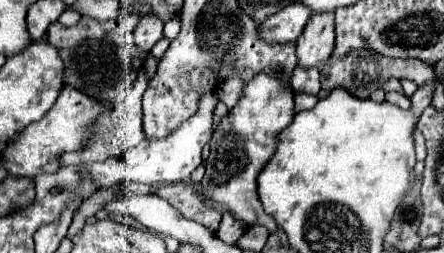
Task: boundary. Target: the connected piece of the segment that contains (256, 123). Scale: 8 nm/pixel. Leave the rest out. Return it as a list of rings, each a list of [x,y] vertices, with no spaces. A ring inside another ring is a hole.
[[[266,74],[254,76],[254,80],[244,86],[242,100],[230,110],[220,128],[212,134],[206,174],[200,182],[200,194],[204,194],[206,200],[226,208],[236,220],[244,222],[246,226],[264,226],[270,234],[278,232],[278,224],[270,214],[262,210],[256,178],[262,172],[264,164],[268,164],[268,160],[274,156],[278,134],[292,122],[292,98],[292,92],[284,92],[284,88],[280,88],[274,78]]]

